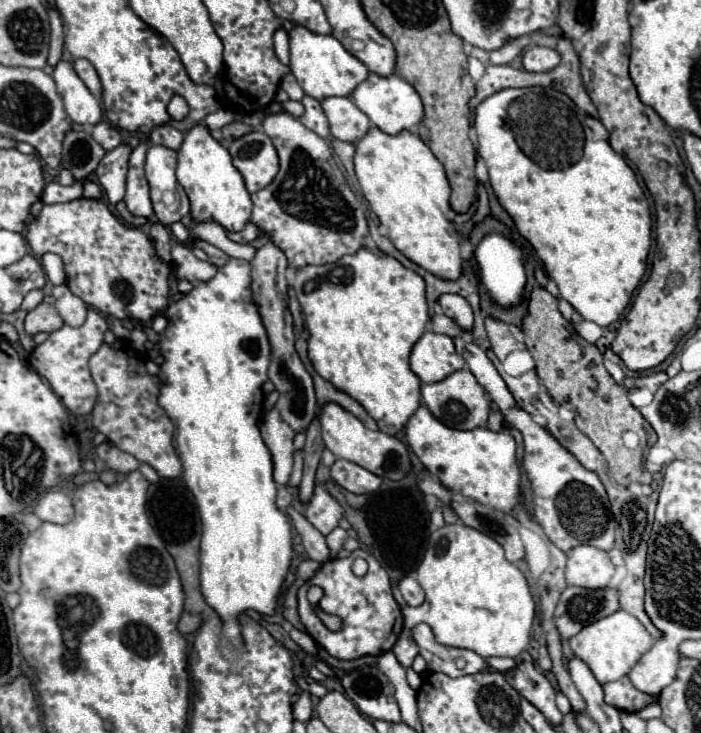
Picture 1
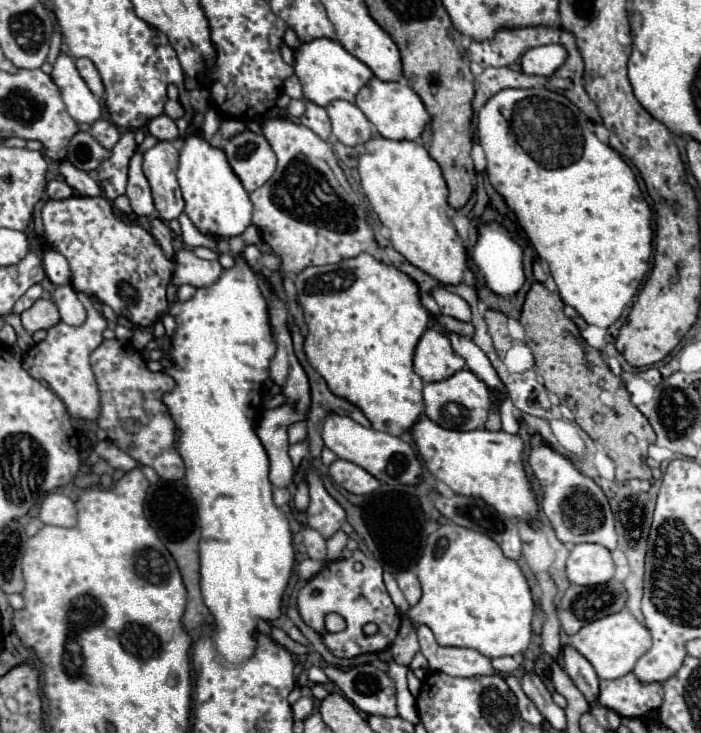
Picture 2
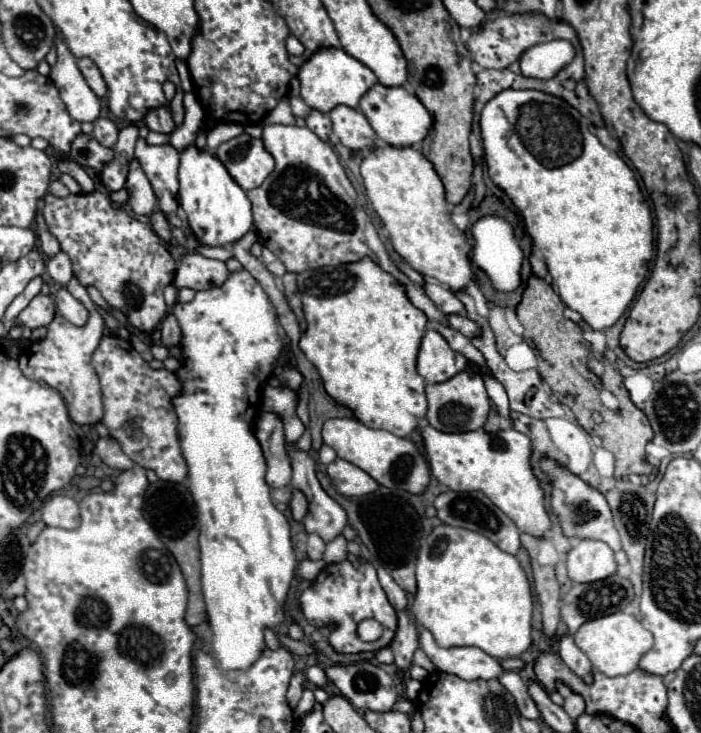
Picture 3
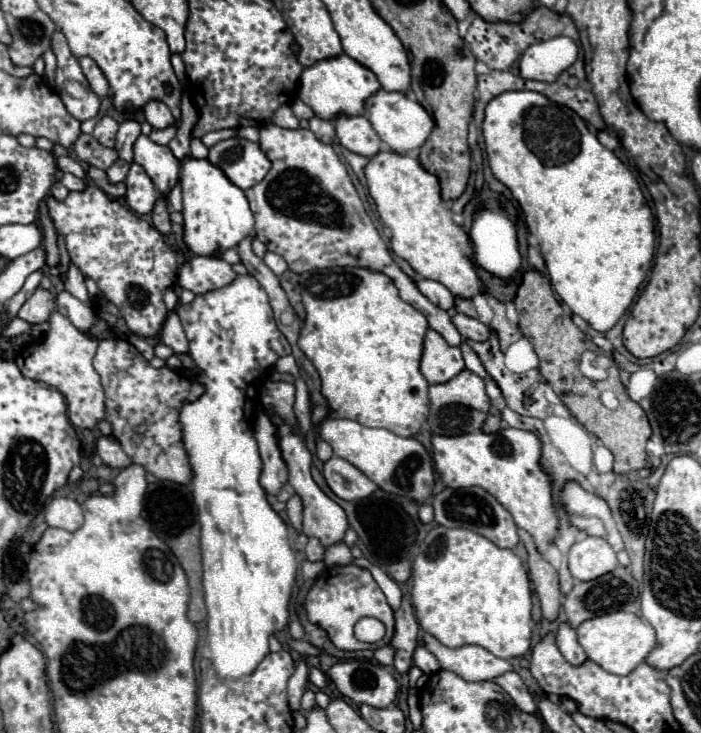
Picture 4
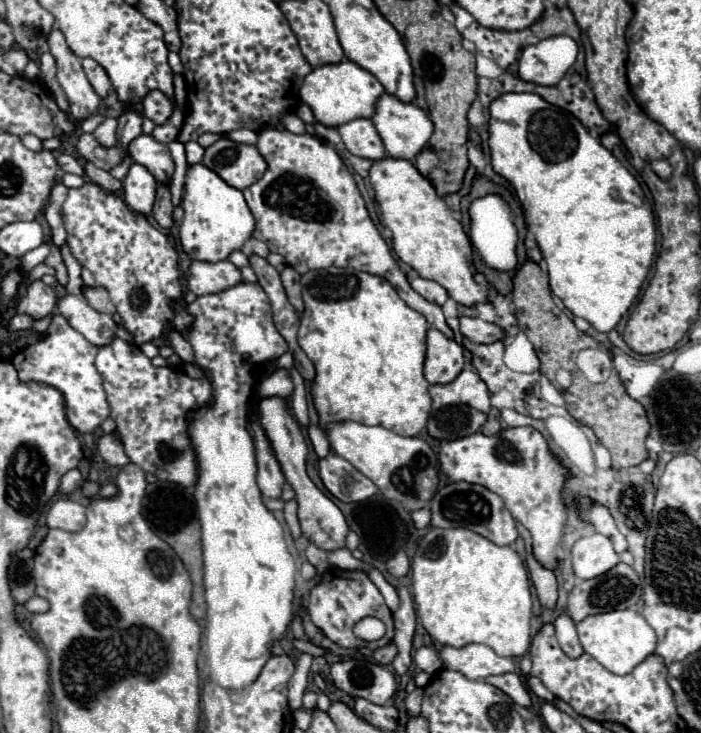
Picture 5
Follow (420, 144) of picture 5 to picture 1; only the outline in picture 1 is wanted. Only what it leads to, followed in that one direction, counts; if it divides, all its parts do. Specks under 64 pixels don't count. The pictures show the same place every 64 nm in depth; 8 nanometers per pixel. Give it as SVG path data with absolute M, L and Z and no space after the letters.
M370 74L368 80L364 80L354 92L352 92L352 102L370 118L370 122L380 128L386 134L400 134L402 130L414 130L414 126L420 124L420 120L424 118L424 108L422 108L422 100L416 94L416 90L402 80L400 76L388 76L382 78L378 74Z

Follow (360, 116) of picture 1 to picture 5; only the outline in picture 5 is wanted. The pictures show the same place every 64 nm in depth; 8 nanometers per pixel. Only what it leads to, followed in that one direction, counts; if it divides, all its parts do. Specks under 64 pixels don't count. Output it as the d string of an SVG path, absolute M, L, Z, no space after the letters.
M364 118L352 120L348 124L342 124L338 132L348 152L354 156L368 158L368 160L382 160L386 156L382 138L370 120L364 120Z

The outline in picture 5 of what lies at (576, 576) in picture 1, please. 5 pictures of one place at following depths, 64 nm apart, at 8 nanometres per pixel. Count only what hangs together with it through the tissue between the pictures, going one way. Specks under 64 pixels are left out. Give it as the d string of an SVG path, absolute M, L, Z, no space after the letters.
M592 534L580 538L572 548L572 566L578 578L596 578L620 562L610 538L604 534Z

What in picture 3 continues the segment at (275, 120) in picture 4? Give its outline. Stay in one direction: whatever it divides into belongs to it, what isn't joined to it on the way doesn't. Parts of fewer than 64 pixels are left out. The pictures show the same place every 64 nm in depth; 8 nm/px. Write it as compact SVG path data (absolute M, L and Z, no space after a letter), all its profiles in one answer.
M288 98L280 100L280 104L266 116L268 124L296 124L296 118L290 112L290 104Z

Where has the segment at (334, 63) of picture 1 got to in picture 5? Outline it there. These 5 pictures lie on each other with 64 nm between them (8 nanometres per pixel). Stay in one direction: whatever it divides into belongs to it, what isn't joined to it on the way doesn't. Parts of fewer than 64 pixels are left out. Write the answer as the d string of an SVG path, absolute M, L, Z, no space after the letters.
M344 60L342 64L328 64L314 68L304 78L300 88L302 102L310 106L316 122L328 128L338 128L340 124L346 124L348 120L356 120L356 118L372 118L376 100L382 94L384 94L382 84L368 70L362 70L358 64L350 60Z

